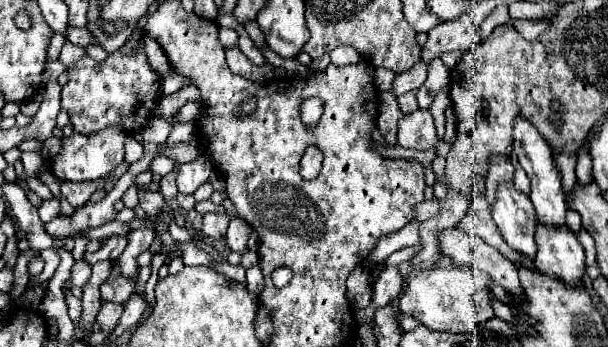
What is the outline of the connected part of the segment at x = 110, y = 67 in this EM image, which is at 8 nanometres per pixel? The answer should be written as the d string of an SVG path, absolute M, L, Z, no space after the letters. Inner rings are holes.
M134 29L130 39L118 49L108 53L106 61L98 63L84 55L72 67L68 67L68 83L62 89L60 107L68 111L74 131L90 135L112 125L124 133L140 133L156 117L156 109L162 99L162 79L148 63L144 53L144 33Z

